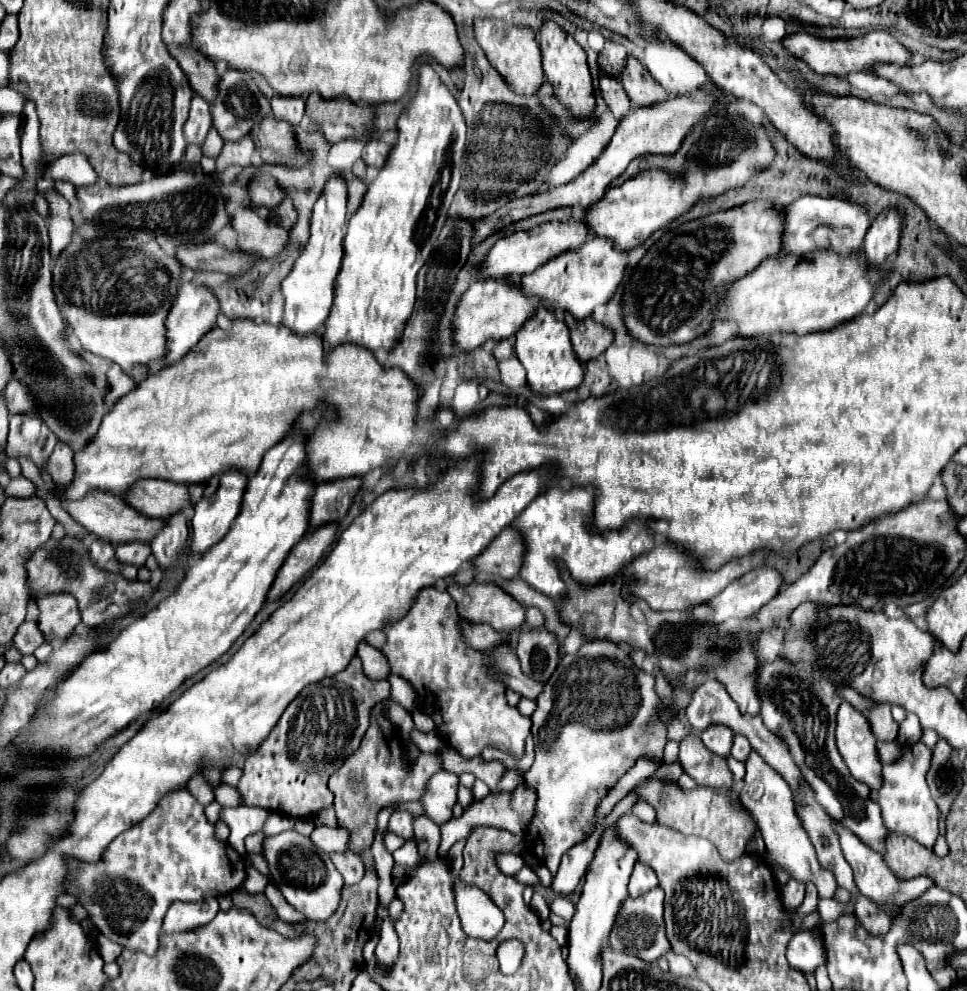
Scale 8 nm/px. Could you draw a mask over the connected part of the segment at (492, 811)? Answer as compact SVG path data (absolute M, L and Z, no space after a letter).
M520 784L516 790L512 792L504 792L504 794L490 794L486 796L486 800L480 800L480 802L472 802L462 816L458 818L452 818L450 822L446 822L440 830L442 830L442 842L440 842L440 854L444 854L446 858L446 852L450 850L450 846L458 840L466 840L470 836L470 832L476 828L476 826L500 826L500 828L506 828L514 834L524 834L526 830L526 824L530 824L530 818L534 814L534 790L532 788L526 788L524 784Z

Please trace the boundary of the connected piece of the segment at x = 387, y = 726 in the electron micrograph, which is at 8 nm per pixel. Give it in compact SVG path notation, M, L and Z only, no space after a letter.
M378 704L372 710L370 728L364 734L360 748L344 760L342 768L334 772L328 782L328 788L334 794L334 810L338 826L350 832L348 850L358 854L370 848L376 834L378 812L396 800L400 802L418 800L418 796L422 796L426 788L426 780L441 768L442 761L437 753L421 752L412 766L404 764L402 744L398 744L394 736L394 726L388 722L382 704Z

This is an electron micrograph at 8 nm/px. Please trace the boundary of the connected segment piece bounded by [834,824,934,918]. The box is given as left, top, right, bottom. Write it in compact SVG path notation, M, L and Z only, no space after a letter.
M836 824L834 830L838 834L838 840L840 840L840 848L844 852L844 858L846 858L846 862L854 870L854 878L856 878L856 886L858 886L860 894L866 896L866 898L870 898L878 906L884 906L890 912L890 918L896 918L900 914L900 910L908 902L916 900L922 892L926 892L930 886L934 886L934 880L928 878L928 876L918 876L918 878L912 878L912 880L898 880L890 872L890 868L884 864L882 856L878 856L878 852L874 852L872 848L866 848L866 844L862 844L848 828L844 828L842 824Z

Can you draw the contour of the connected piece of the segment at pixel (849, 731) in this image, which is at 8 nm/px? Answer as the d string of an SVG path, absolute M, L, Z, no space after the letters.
M842 702L836 730L838 752L850 774L868 788L878 788L878 784L882 784L882 764L876 754L876 736L870 732L864 716L848 702Z

